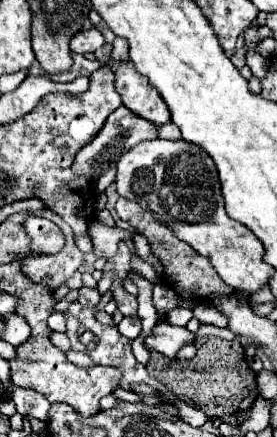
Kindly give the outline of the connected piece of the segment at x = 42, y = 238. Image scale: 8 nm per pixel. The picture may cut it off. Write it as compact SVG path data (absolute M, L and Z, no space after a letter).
M30 217L24 224L24 230L31 238L31 247L36 252L57 253L65 245L61 229L48 219Z

